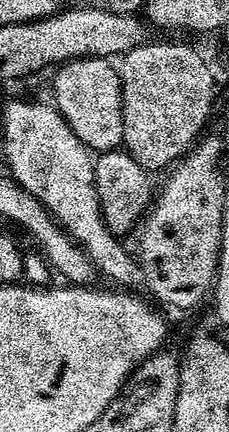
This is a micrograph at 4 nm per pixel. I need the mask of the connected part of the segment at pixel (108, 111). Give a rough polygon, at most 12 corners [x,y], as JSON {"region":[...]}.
{"region":[[107,59],[56,73],[55,107],[93,153],[123,149],[124,84]]}

